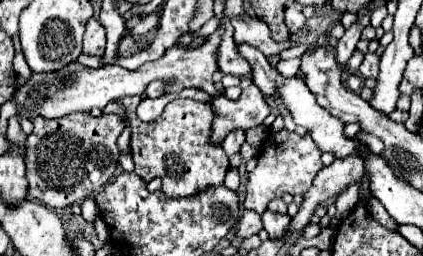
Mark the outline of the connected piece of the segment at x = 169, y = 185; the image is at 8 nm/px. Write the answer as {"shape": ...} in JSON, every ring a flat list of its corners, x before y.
{"shape":[[141,97,117,99,127,112,131,125,131,155,135,161,135,173,143,181,159,177,163,181,161,191,171,197,195,197,209,185,223,185,225,173,229,169,229,159,223,155,221,145,211,143,211,123,213,109,209,103,195,99,175,99,165,105,163,113,151,121,143,123,136,115,136,106]]}

